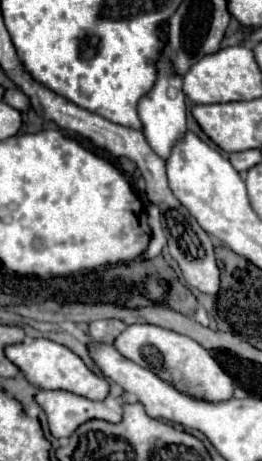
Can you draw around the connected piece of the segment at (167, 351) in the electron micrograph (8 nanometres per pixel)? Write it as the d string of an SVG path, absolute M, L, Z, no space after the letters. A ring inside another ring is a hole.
M129 325L113 343L113 347L127 359L137 365L151 369L163 381L175 385L179 391L189 393L207 401L225 401L233 395L233 381L221 369L221 365L211 357L207 349L203 349L197 341L179 335L175 331L157 327L157 325Z

